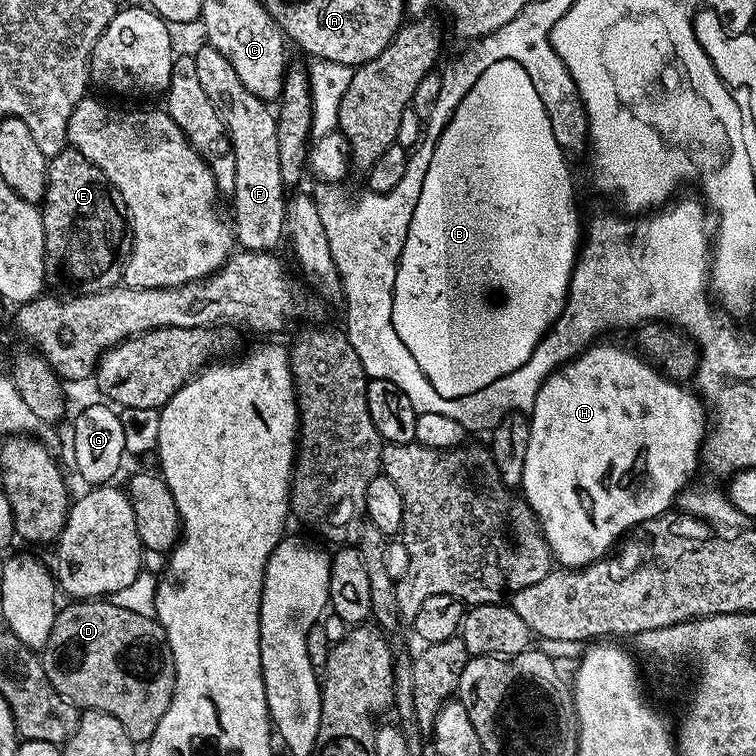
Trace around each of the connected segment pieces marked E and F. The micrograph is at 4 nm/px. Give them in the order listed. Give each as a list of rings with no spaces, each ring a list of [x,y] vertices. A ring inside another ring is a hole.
[[[66,146],[48,162],[48,185],[42,201],[42,226],[44,227],[44,262],[49,281],[57,280],[69,293],[77,296],[94,294],[121,283],[124,263],[132,253],[130,225],[124,203],[115,186],[77,148]]]
[[[207,42],[201,44],[201,48],[194,52],[194,66],[201,85],[206,89],[206,98],[210,98],[219,110],[228,128],[228,137],[232,140],[234,190],[230,197],[233,208],[230,219],[234,225],[235,243],[249,252],[272,252],[275,244],[286,236],[286,186],[282,182],[282,166],[278,166],[275,111],[242,86],[242,78],[238,78],[234,66],[218,54],[214,45]]]

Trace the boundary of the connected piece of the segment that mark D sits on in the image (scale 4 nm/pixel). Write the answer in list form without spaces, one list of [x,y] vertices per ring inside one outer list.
[[[80,598],[68,602],[65,608],[63,605],[56,613],[54,630],[50,630],[50,638],[46,638],[46,646],[39,658],[42,670],[46,670],[46,678],[50,678],[60,696],[77,709],[93,708],[118,718],[133,742],[147,742],[152,737],[176,692],[174,658],[160,621],[134,614],[134,610],[126,610],[108,598]]]

